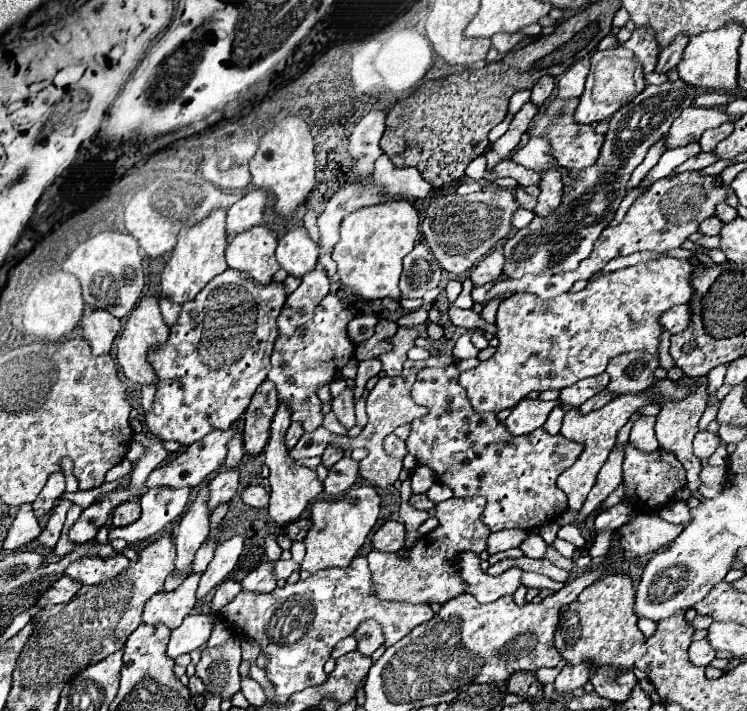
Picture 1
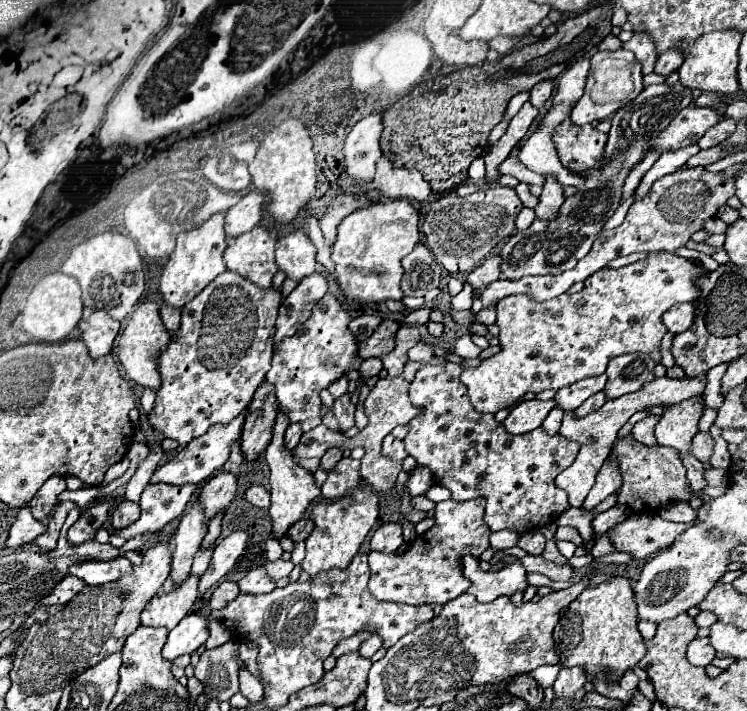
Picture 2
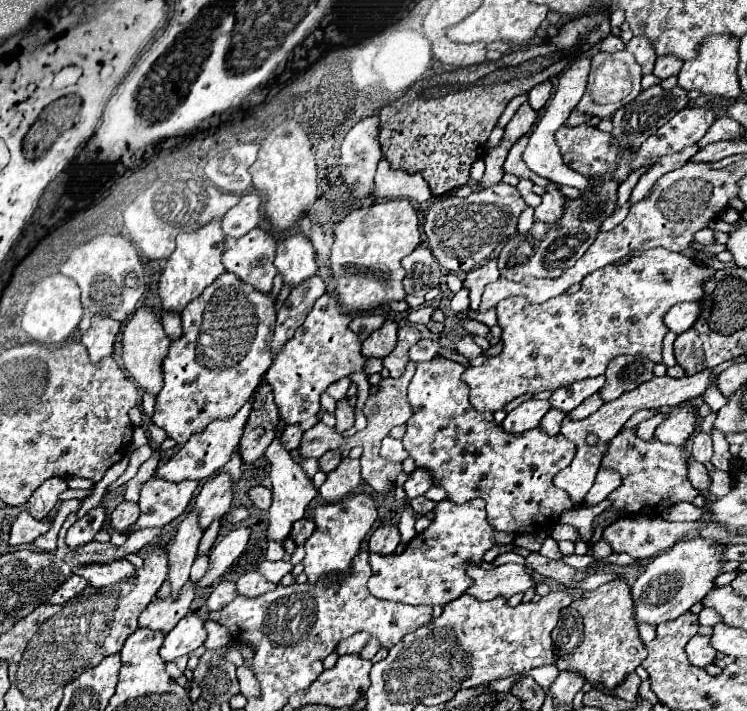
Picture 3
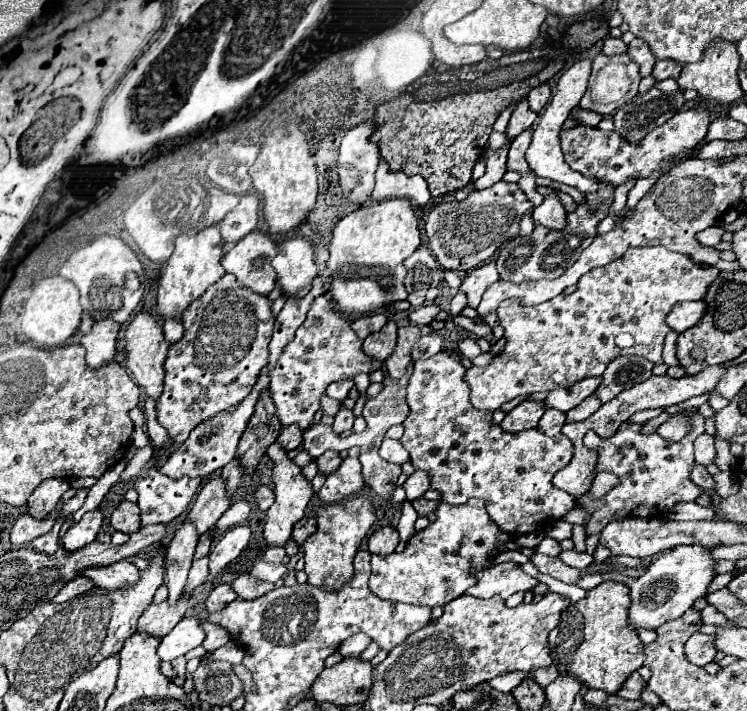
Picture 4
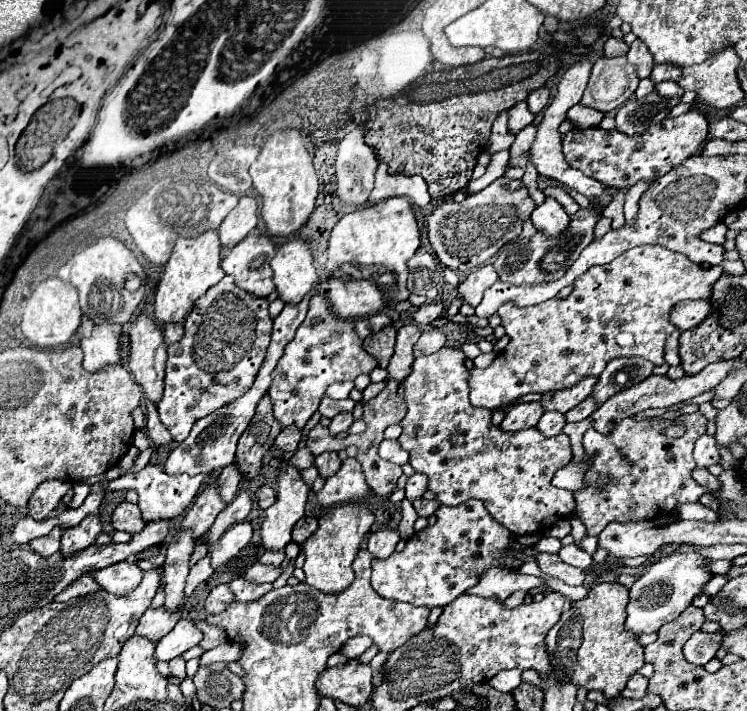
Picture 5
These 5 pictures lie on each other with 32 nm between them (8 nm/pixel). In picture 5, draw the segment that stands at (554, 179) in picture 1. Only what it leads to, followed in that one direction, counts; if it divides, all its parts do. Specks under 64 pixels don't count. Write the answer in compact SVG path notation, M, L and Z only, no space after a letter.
M548 198L542 206L538 206L532 212L532 224L536 230L544 232L546 236L558 236L558 232L564 232L564 228L568 228L570 216L566 214L560 202Z

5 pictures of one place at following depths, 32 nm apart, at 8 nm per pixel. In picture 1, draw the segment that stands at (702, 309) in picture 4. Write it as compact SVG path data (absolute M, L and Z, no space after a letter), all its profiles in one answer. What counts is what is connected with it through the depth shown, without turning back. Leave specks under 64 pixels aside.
M678 304L672 306L670 310L666 310L660 316L660 324L670 332L670 334L680 334L684 328L688 328L688 320L690 320L690 306L688 304Z

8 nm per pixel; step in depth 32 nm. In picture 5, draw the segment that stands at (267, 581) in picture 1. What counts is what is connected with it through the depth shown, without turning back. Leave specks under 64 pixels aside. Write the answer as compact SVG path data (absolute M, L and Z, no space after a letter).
M236 578L230 582L230 590L234 592L236 602L254 602L270 592L272 584L248 584L244 578Z

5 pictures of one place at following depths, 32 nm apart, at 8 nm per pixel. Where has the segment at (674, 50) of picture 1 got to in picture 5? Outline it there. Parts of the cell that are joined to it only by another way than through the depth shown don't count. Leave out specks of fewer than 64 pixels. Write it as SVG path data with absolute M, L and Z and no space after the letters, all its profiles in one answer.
M656 64L654 70L652 70L652 74L650 74L650 80L652 80L654 84L660 84L660 82L664 82L664 80L674 80L674 82L678 82L680 76L682 76L682 70L680 70L680 68L676 68L676 66L672 66L672 64Z

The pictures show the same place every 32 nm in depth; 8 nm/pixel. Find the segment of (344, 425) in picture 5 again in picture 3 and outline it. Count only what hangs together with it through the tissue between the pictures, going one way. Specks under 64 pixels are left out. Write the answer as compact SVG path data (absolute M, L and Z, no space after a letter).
M342 398L342 400L338 400L334 430L336 432L344 432L344 430L350 430L352 426L354 426L354 408L350 408L346 398Z

